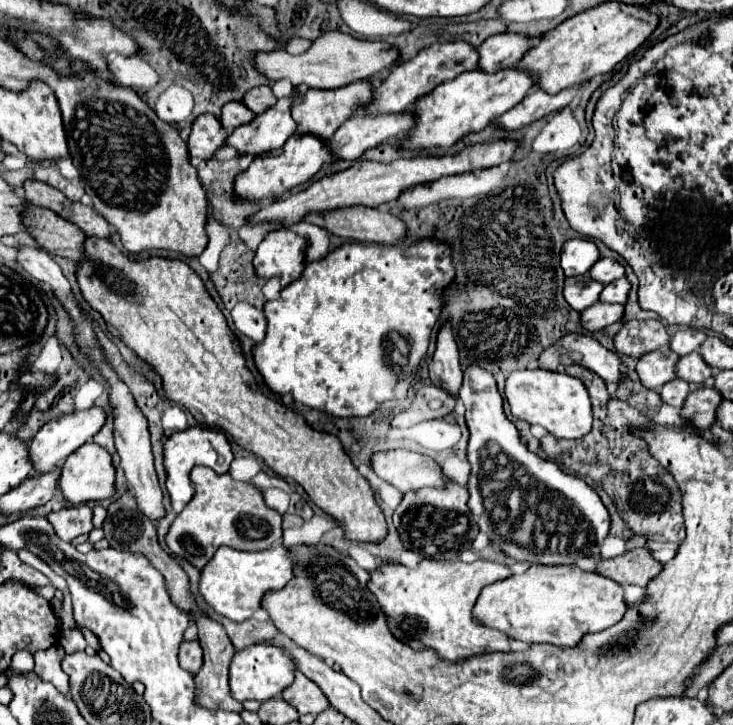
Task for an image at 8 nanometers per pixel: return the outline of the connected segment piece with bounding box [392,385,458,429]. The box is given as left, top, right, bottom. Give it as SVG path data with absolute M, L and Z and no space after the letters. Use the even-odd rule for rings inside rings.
M424 385L422 389L416 391L416 401L412 403L412 407L398 413L392 419L392 427L406 429L406 427L412 427L426 419L438 419L438 417L450 415L456 407L456 401L458 401L458 397L444 391L442 387Z

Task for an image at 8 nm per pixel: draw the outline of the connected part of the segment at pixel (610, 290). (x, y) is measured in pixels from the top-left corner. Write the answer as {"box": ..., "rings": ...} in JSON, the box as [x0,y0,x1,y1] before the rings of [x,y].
{"box":[600,279,630,303],"rings":[[[618,279],[616,283],[608,283],[600,295],[600,301],[604,303],[626,303],[628,299],[628,291],[630,291],[630,283],[628,279]]]}

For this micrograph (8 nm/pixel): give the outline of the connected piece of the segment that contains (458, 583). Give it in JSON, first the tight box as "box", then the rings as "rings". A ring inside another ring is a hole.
{"box":[368,559,510,663],"rings":[[[424,559],[416,569],[402,563],[382,563],[370,573],[368,589],[376,595],[386,613],[388,627],[398,641],[404,641],[414,651],[434,649],[440,659],[458,663],[482,653],[510,651],[508,637],[500,631],[486,629],[472,621],[472,607],[480,591],[500,579],[506,579],[510,569],[492,561],[434,561]]]}

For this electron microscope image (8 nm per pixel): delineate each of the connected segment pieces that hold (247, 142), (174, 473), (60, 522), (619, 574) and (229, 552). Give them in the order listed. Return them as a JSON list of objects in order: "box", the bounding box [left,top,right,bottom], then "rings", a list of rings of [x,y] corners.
[{"box":[224,97,296,157],"rings":[[[284,97],[268,111],[256,115],[252,123],[236,127],[224,145],[236,149],[238,155],[258,157],[282,147],[294,129],[296,123],[290,117],[290,97]]]},{"box":[164,427,234,513],"rings":[[[190,427],[188,431],[172,433],[164,443],[164,469],[168,473],[166,489],[170,493],[170,503],[172,503],[174,513],[182,511],[184,505],[194,495],[194,487],[190,485],[190,469],[194,465],[210,467],[216,473],[226,473],[232,459],[234,457],[232,457],[230,443],[222,431],[214,431],[214,429],[206,429],[206,427]]]},{"box":[48,505,92,541],"rings":[[[72,505],[60,511],[48,513],[48,521],[52,523],[56,535],[62,541],[72,541],[82,533],[92,531],[92,509],[88,505]]]},{"box":[598,547,664,587],"rings":[[[640,547],[640,549],[626,551],[620,557],[604,559],[598,567],[598,573],[606,575],[608,579],[612,579],[620,585],[632,583],[632,585],[646,587],[654,577],[658,577],[662,573],[662,567],[664,565],[660,561],[656,561],[648,549]]]},{"box":[198,545,292,621],"rings":[[[272,545],[266,551],[244,553],[230,547],[220,547],[214,557],[200,569],[198,591],[204,601],[230,621],[246,621],[260,607],[266,591],[282,589],[292,579],[292,563],[284,545]]]}]

